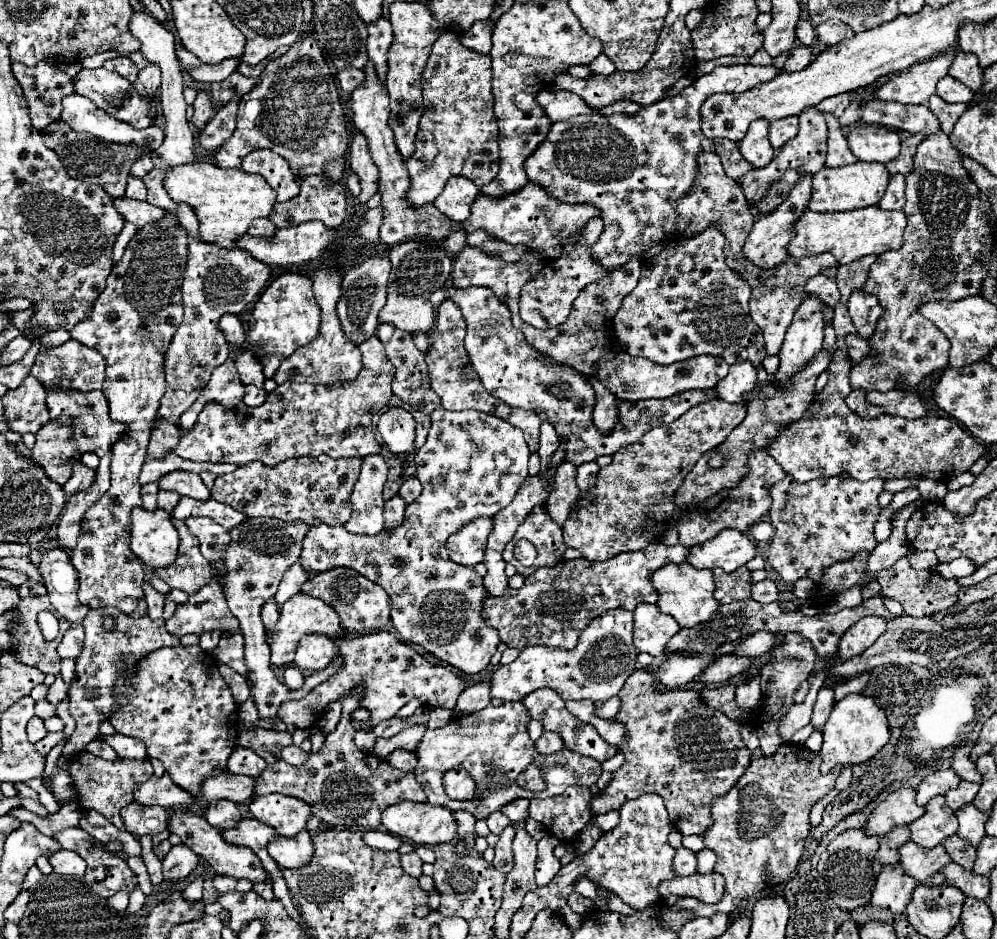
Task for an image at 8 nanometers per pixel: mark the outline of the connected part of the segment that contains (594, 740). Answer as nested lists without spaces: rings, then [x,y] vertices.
[[[537,689],[537,691],[533,691],[531,695],[527,695],[527,697],[523,699],[523,705],[529,709],[531,719],[539,719],[547,731],[557,731],[557,733],[563,737],[567,749],[573,749],[573,751],[577,751],[577,753],[595,757],[597,761],[611,759],[611,757],[617,753],[617,747],[615,747],[615,745],[609,745],[607,741],[603,741],[603,739],[599,737],[599,733],[597,733],[591,725],[585,725],[583,721],[577,721],[577,717],[573,717],[573,715],[567,711],[565,701],[563,701],[553,689]]]

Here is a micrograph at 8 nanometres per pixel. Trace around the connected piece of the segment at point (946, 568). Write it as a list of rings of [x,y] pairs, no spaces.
[[[963,557],[961,559],[955,559],[951,563],[939,563],[937,565],[937,573],[943,577],[943,579],[959,579],[959,577],[967,577],[975,571],[977,567],[973,567],[971,561],[965,561]]]

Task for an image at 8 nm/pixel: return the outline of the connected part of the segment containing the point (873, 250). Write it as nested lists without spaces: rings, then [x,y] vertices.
[[[877,205],[845,211],[845,213],[813,213],[809,209],[793,225],[793,239],[787,245],[787,253],[791,257],[811,257],[819,253],[831,253],[837,257],[839,265],[851,263],[865,255],[881,255],[891,249],[899,249],[903,245],[903,231],[907,219],[903,211],[883,211]]]

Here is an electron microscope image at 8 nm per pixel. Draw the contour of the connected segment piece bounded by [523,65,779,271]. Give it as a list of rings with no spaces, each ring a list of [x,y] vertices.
[[[727,65],[727,67],[715,67],[711,73],[699,77],[695,83],[691,83],[687,89],[683,89],[679,95],[671,95],[671,97],[665,97],[663,101],[657,101],[649,107],[643,107],[637,115],[613,115],[613,117],[605,117],[605,115],[599,115],[599,113],[591,113],[591,115],[577,115],[577,117],[571,117],[569,121],[559,121],[559,123],[553,123],[547,139],[537,147],[537,151],[525,161],[523,169],[527,173],[527,179],[531,183],[537,183],[539,187],[543,187],[553,199],[561,201],[561,203],[569,203],[569,205],[575,205],[575,203],[587,203],[587,205],[593,205],[601,211],[601,221],[603,221],[603,233],[601,237],[597,239],[597,243],[591,247],[591,257],[607,271],[615,271],[619,267],[623,267],[625,263],[629,263],[633,257],[637,257],[639,261],[645,261],[657,253],[661,253],[663,245],[659,245],[661,241],[665,241],[669,235],[675,233],[675,213],[673,213],[673,201],[679,201],[681,197],[685,197],[685,191],[689,191],[689,185],[693,185],[693,177],[697,175],[697,153],[701,151],[701,139],[705,137],[703,131],[701,131],[701,115],[699,115],[699,107],[701,103],[713,95],[713,93],[743,93],[743,91],[749,91],[753,89],[755,85],[759,83],[767,83],[771,81],[775,75],[779,73],[777,67],[773,65],[767,65],[767,67],[759,67],[759,65]]]

